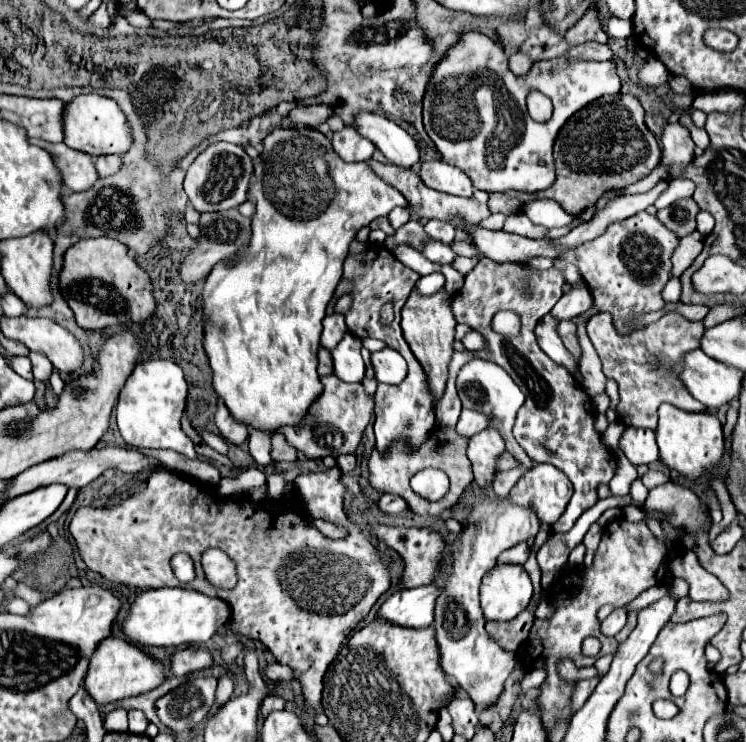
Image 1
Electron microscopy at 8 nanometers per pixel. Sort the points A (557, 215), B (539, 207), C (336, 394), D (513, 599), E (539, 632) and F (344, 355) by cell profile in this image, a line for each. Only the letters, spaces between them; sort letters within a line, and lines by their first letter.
A B
C
D
E
F

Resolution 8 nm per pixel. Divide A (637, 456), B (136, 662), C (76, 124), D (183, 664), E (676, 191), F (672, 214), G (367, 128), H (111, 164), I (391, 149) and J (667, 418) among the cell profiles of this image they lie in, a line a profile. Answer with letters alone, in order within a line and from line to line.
A
B
C
D
E
F
G I
H
J

